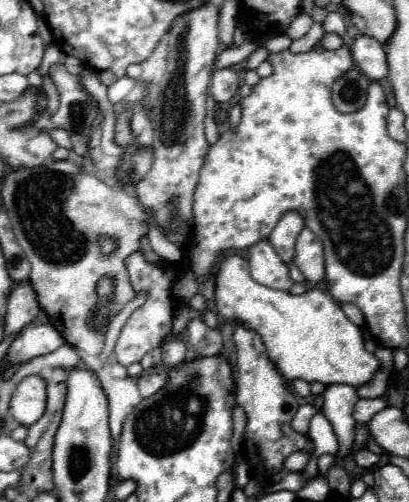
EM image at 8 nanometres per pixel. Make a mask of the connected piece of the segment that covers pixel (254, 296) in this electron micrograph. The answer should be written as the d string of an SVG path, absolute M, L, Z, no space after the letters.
M229 255L219 263L215 273L215 307L225 321L257 331L269 359L289 381L303 379L323 385L345 383L361 387L379 369L377 357L363 349L361 329L345 317L327 291L311 287L303 295L293 295L259 285L251 279L247 259L239 255Z

